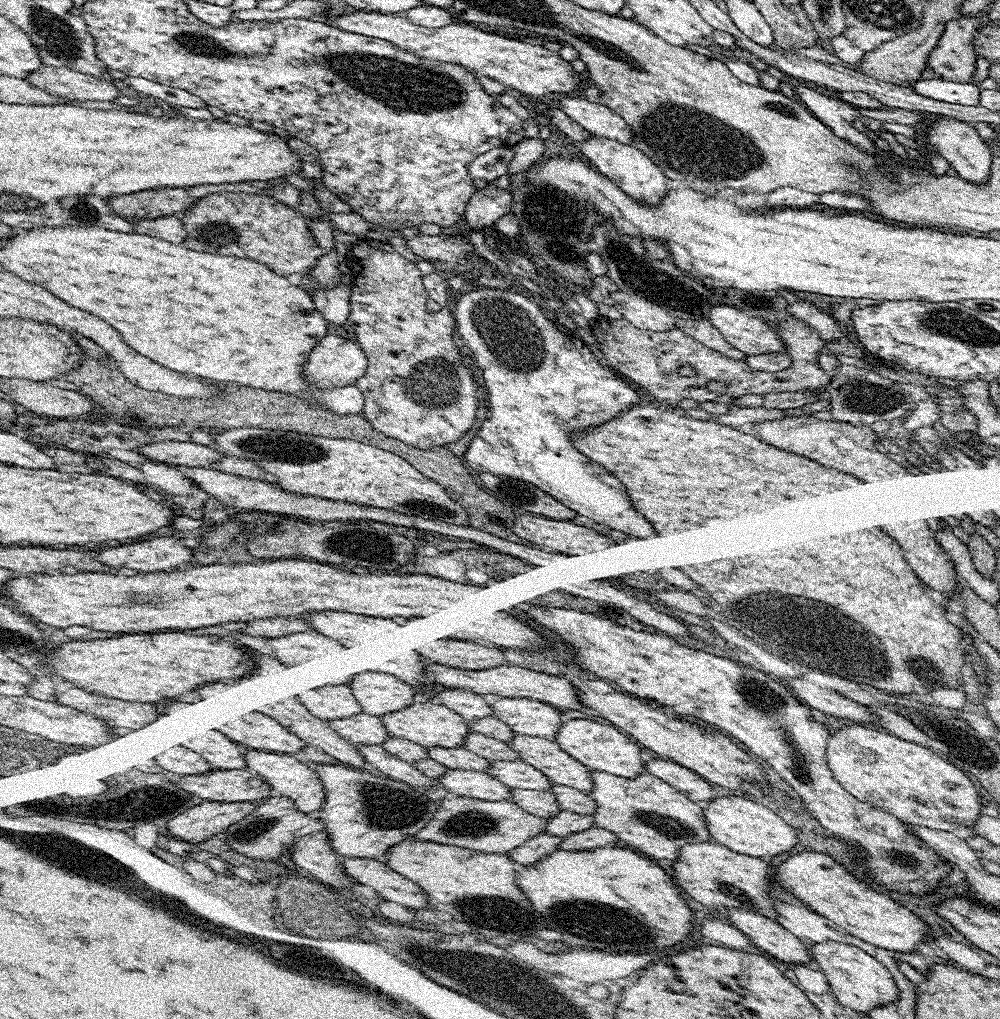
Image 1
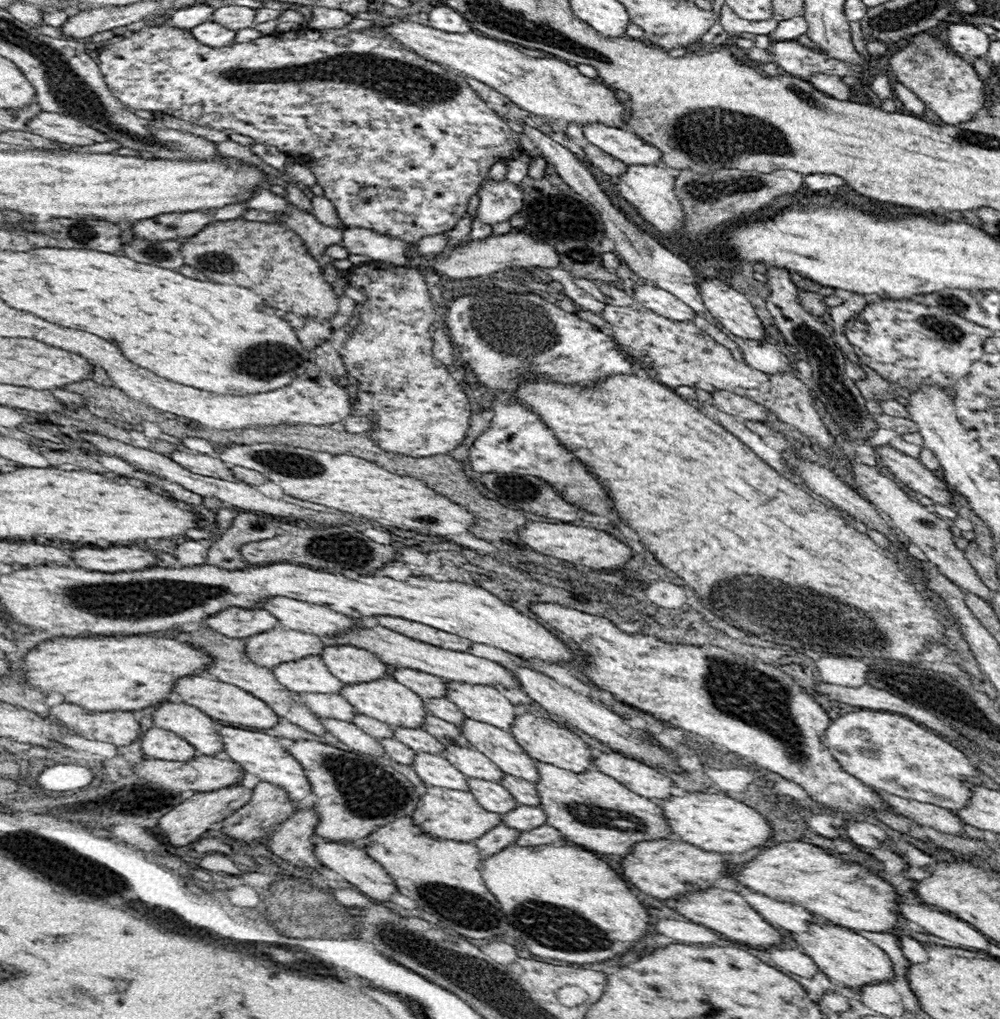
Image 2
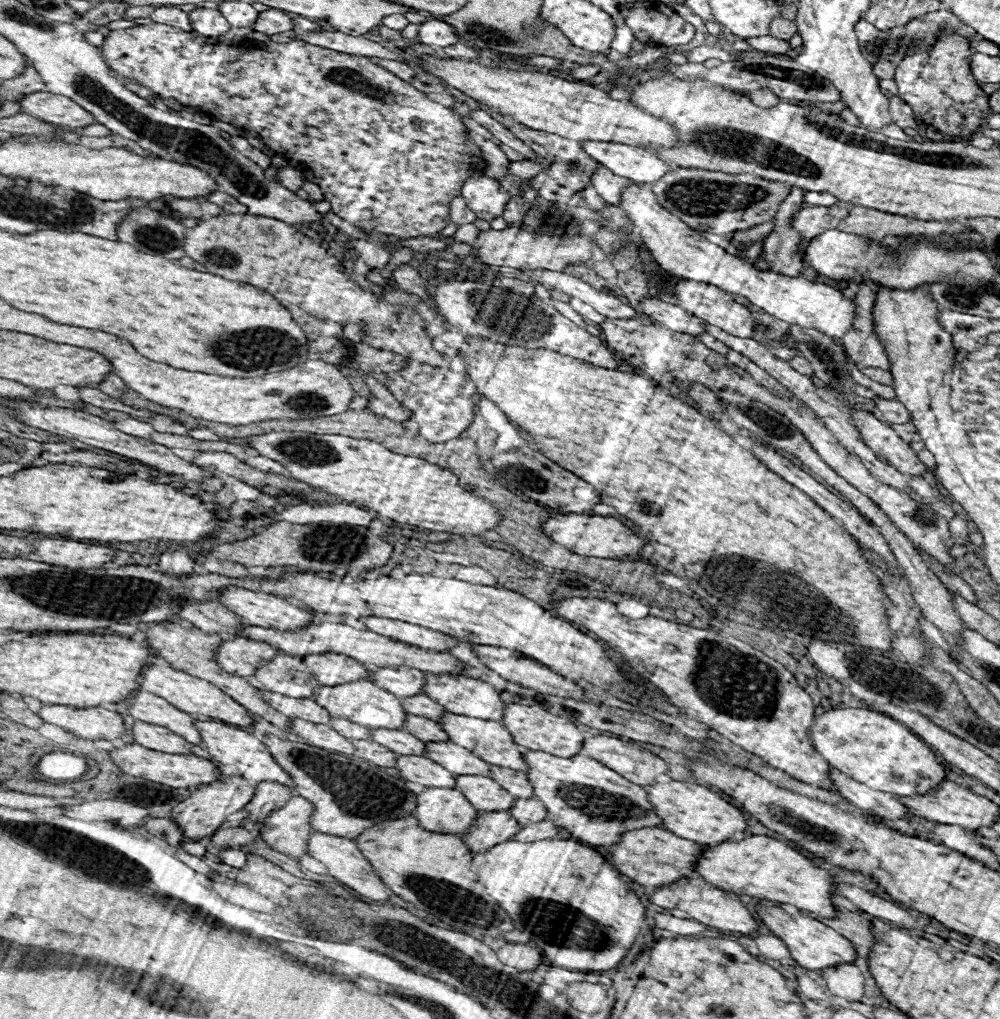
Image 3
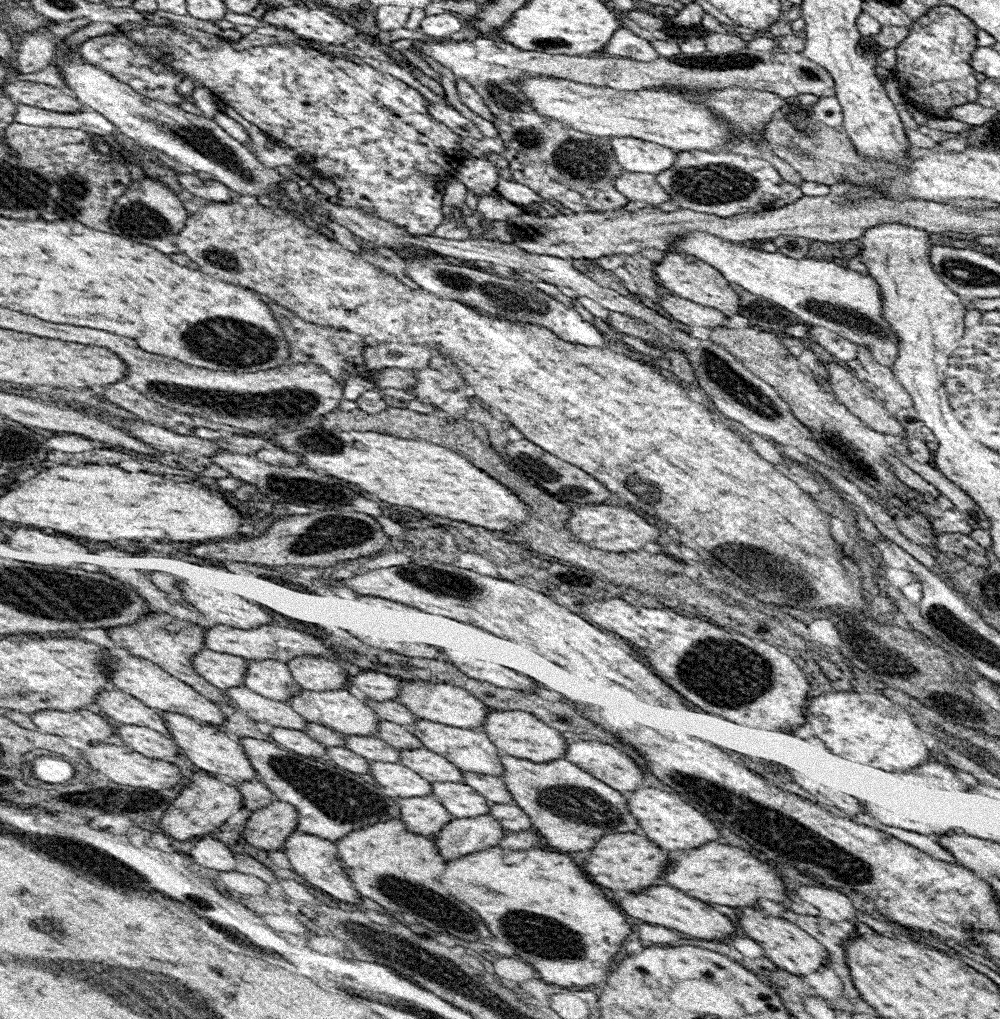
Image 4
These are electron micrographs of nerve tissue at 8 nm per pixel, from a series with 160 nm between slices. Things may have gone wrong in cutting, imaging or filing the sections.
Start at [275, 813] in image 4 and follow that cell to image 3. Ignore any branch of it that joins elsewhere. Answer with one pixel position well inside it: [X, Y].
[289, 831]

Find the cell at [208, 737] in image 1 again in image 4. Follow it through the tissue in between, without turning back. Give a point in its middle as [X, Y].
[124, 709]

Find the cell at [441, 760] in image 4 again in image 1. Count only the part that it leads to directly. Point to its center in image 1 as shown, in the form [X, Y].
[520, 776]

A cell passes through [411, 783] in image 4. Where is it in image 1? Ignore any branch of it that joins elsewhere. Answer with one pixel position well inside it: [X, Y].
[474, 784]

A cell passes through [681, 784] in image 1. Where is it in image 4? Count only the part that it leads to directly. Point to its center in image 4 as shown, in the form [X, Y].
[599, 759]

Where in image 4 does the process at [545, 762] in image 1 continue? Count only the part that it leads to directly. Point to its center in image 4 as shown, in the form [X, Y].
[471, 749]

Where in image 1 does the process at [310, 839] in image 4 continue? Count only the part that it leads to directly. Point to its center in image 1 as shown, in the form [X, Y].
[395, 889]

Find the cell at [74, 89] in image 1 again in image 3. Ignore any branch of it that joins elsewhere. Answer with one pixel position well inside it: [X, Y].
[60, 110]

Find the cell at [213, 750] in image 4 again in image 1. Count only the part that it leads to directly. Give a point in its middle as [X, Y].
[296, 780]

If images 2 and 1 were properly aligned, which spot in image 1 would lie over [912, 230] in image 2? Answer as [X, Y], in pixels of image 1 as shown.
[930, 249]

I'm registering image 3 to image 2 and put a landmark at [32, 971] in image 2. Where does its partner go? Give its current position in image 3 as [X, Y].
[56, 959]

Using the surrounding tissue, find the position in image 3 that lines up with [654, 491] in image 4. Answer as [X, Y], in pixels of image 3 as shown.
[651, 501]

